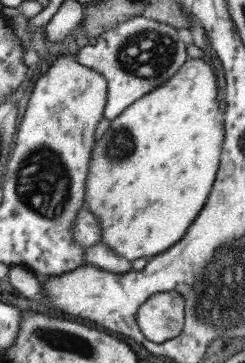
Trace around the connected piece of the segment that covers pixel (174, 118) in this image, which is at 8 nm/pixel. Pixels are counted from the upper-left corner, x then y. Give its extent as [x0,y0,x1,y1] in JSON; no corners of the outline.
[85,58,225,261]

